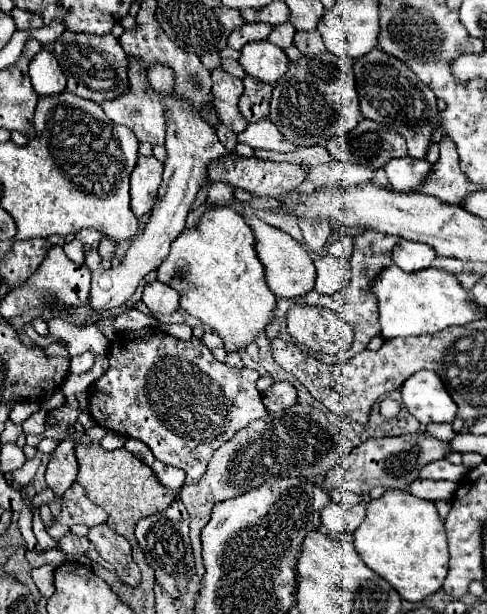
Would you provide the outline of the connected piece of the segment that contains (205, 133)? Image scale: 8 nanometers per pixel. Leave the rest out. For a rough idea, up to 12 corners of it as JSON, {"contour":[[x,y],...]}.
{"contour":[[166,99],[166,163],[158,201],[118,267],[96,250],[88,305],[124,305],[168,255],[212,159],[236,153],[190,101]]}

